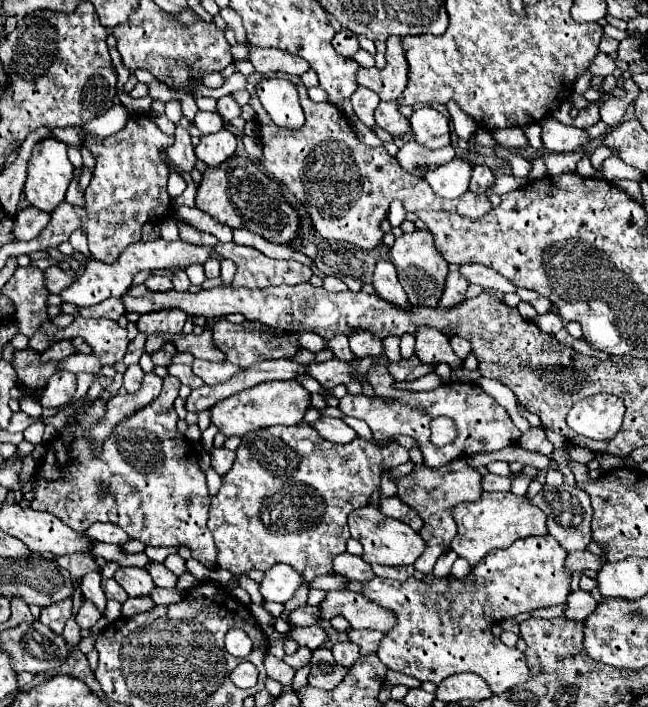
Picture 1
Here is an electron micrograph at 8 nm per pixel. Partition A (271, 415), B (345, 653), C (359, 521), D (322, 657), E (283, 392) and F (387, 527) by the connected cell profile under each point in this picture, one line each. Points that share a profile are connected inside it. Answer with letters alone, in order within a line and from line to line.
A E
B
C F
D

